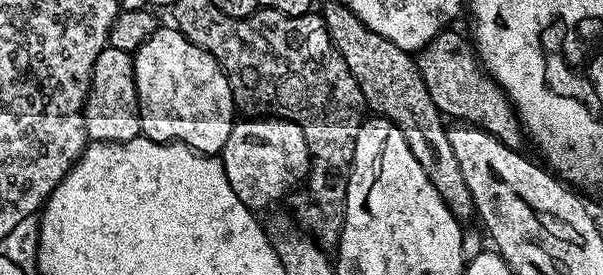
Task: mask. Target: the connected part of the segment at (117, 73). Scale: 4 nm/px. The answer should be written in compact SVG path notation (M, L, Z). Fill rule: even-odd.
M108 46L101 50L101 54L97 54L97 62L91 75L91 88L83 107L83 117L87 138L91 142L125 142L140 135L139 99L132 53Z

